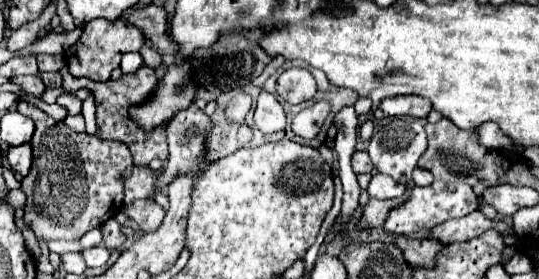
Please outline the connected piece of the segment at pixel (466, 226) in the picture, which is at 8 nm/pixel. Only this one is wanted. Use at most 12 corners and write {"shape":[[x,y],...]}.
{"shape":[[479,210],[447,220],[429,232],[441,244],[467,242],[483,230],[511,234],[505,220],[489,220]]}

